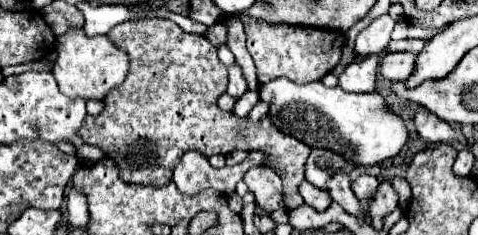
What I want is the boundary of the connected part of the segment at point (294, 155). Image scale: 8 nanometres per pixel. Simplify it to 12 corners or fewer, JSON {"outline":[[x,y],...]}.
{"outline":[[167,19],[113,27],[129,73],[79,135],[125,181],[185,151],[269,153],[301,207],[311,149],[217,107],[227,69]]}

